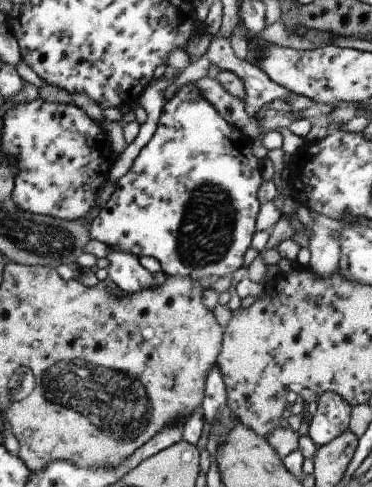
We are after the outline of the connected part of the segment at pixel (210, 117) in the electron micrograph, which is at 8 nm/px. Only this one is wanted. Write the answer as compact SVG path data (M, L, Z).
M194 82L184 84L167 100L158 131L154 139L142 150L132 171L126 177L118 179L116 182L115 194L100 210L100 217L92 225L91 233L93 239L104 242L112 250L118 249L120 252L128 252L138 257L148 255L157 258L162 263L164 277L191 277L198 280L202 277L223 278L226 275L236 273L238 269L244 267L244 257L246 257L248 249L252 247L256 234L260 231L258 228L258 217L260 217L260 211L263 208L260 190L266 178L263 174L263 160L254 153L254 148L255 139L249 136L241 126L234 125L227 119L225 114L205 97L204 91L202 91L198 84Z

